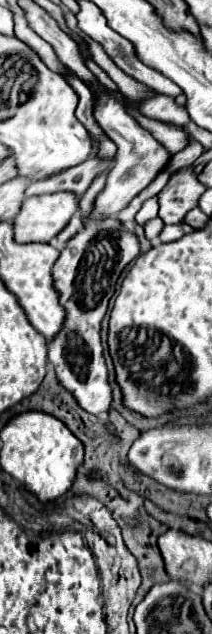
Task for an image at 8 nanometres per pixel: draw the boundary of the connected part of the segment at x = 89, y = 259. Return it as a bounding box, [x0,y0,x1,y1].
[49,174,139,414]

